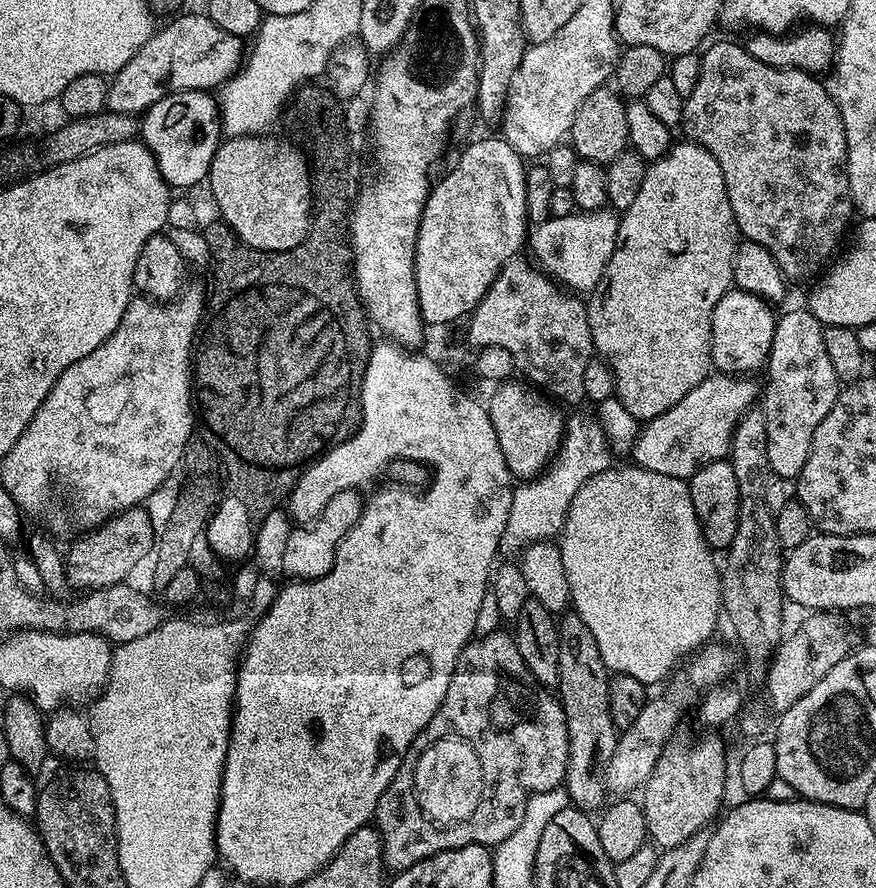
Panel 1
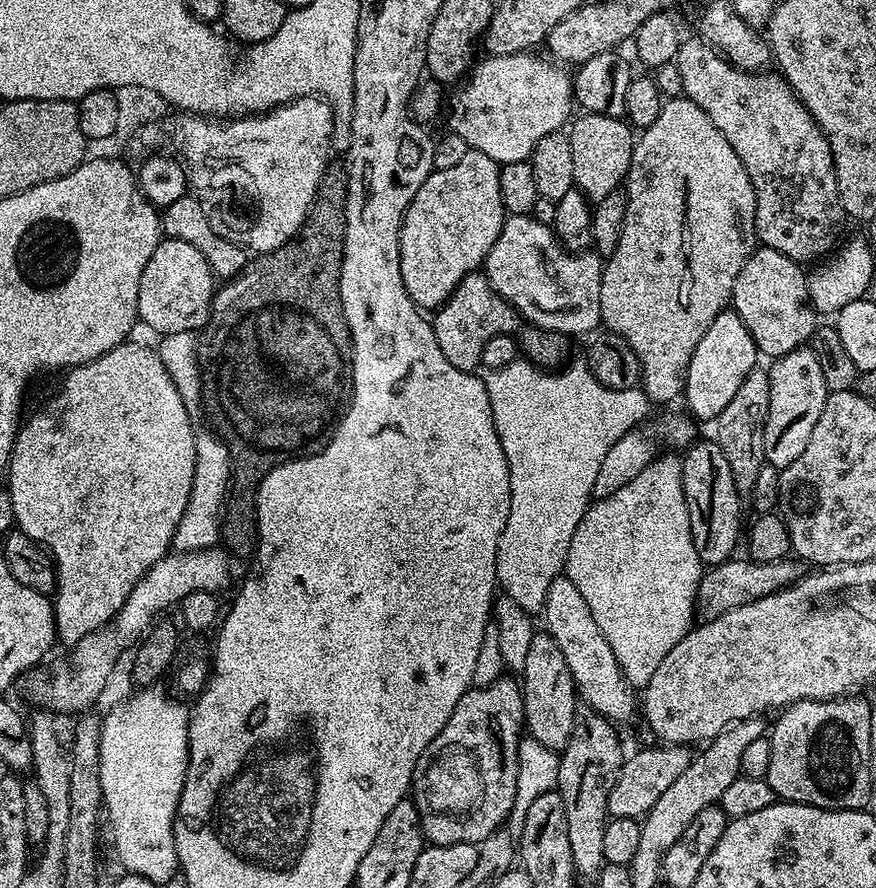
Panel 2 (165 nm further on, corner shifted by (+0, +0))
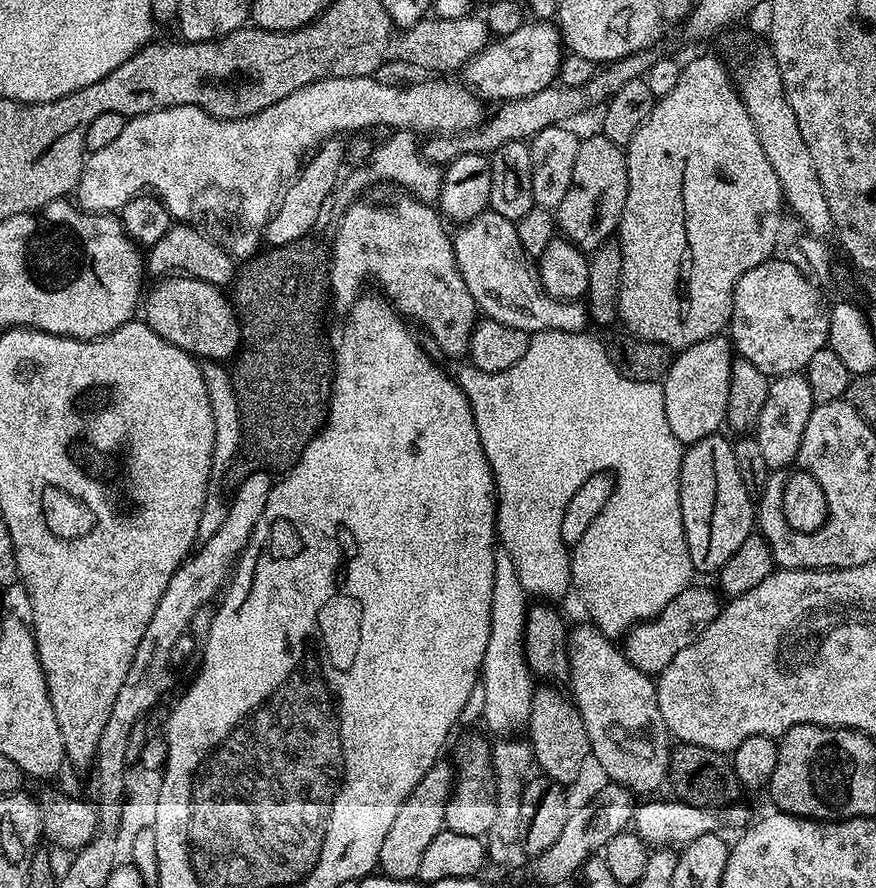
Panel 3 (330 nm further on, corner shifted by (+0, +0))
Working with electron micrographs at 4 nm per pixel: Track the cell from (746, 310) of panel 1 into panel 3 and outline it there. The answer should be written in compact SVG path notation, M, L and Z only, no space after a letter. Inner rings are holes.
M727 335L711 336L675 353L662 379L666 419L682 445L715 436L725 427L734 349Z

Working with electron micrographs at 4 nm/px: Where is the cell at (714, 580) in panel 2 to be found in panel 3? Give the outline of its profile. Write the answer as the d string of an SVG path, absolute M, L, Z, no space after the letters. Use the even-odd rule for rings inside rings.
M699 582L693 583L686 590L682 590L682 594L670 598L670 602L666 602L666 606L653 620L644 620L629 628L622 637L625 658L638 670L649 674L659 674L666 670L666 666L674 662L678 650L686 650L686 646L690 646L690 642L699 638L702 630L706 630L706 626L710 626L710 622L720 616L722 600L717 589L712 588L703 588Z

